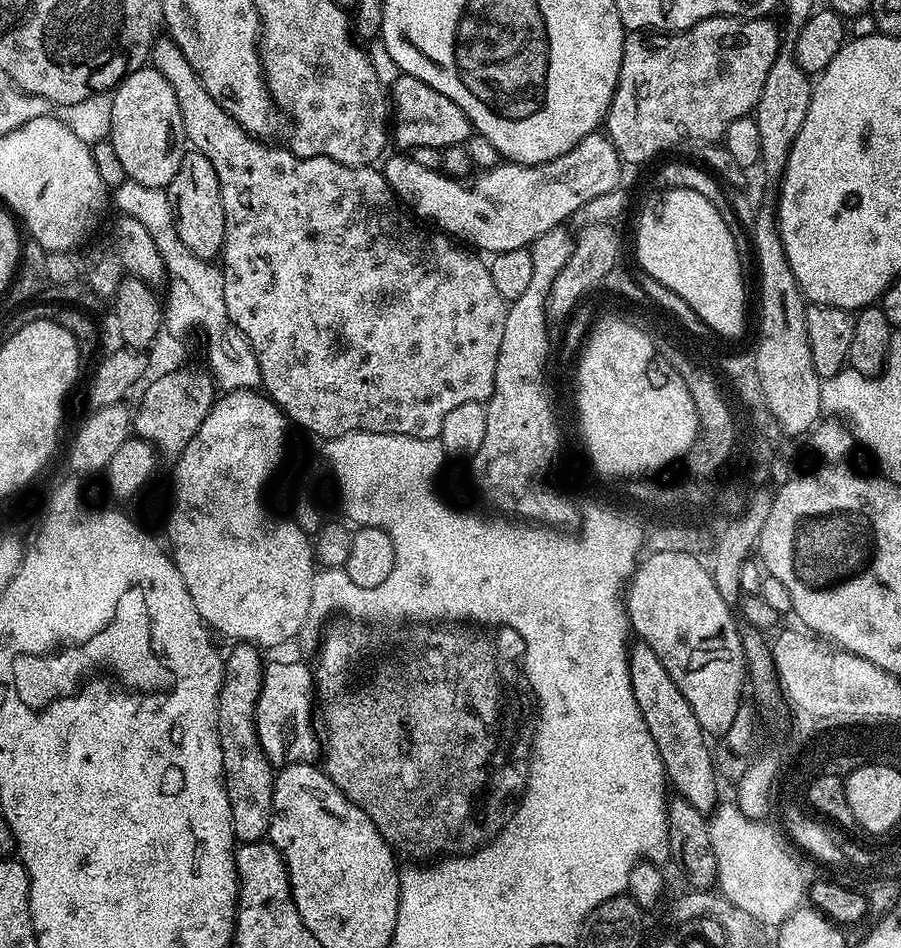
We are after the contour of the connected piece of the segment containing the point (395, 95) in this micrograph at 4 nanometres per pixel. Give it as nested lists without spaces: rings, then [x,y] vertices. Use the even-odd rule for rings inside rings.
[[[401,73],[401,76],[390,86],[390,100],[394,125],[393,141],[402,150],[417,148],[448,148],[450,145],[464,144],[474,129],[465,112],[455,106],[444,94],[438,93],[433,87],[427,86],[421,79]]]

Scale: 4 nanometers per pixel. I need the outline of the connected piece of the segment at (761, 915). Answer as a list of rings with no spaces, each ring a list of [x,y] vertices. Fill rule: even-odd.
[[[733,801],[717,803],[708,826],[715,858],[716,886],[719,893],[734,906],[750,914],[757,925],[779,926],[790,913],[801,907],[801,902],[791,898],[789,887],[781,890],[781,896],[774,896],[774,874],[781,874],[782,883],[794,886],[805,873],[799,862],[788,853],[789,845],[784,845],[779,834],[764,823],[768,822],[742,814]]]

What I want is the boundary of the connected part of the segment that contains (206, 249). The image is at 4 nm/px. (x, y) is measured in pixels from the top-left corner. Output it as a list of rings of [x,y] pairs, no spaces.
[[[185,151],[182,162],[178,162],[178,174],[174,174],[166,191],[178,236],[186,249],[192,251],[198,259],[215,261],[224,251],[226,214],[222,210],[222,194],[214,166],[210,166],[208,159],[200,152]]]

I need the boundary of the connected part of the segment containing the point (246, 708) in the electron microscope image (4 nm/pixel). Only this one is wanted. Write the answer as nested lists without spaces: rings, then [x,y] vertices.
[[[237,643],[224,662],[224,681],[218,694],[216,725],[222,746],[222,770],[226,794],[230,798],[230,814],[234,834],[240,844],[265,839],[272,821],[272,781],[274,766],[262,750],[256,737],[256,694],[264,677],[265,661],[260,660],[261,649],[255,644]]]

